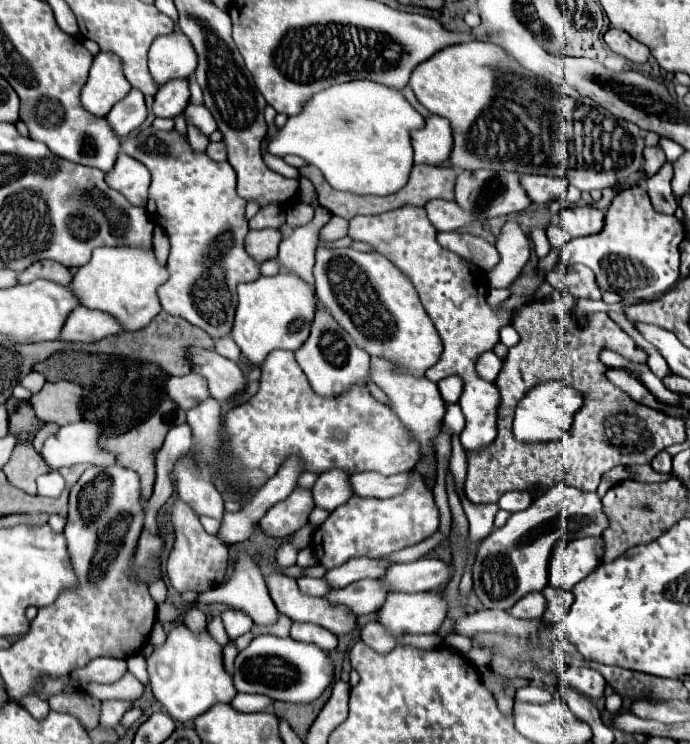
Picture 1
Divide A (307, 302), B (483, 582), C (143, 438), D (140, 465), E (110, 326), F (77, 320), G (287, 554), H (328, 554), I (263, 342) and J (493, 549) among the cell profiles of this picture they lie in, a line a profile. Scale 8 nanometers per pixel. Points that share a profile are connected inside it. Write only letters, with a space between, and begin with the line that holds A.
A I
B J
C D
E F
G
H

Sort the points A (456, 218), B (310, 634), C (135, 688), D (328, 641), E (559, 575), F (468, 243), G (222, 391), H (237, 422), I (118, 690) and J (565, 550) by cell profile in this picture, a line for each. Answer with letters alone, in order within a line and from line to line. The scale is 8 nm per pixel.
A
B D
C I
E J
F
G
H

